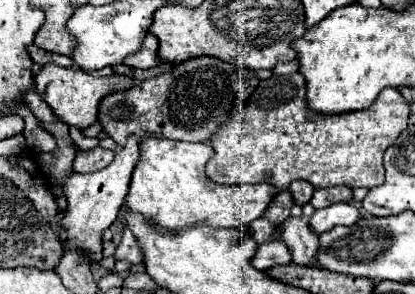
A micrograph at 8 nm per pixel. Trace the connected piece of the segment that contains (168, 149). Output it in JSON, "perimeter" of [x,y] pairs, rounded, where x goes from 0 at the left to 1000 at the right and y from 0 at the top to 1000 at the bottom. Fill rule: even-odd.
{"perimeter":[[[342,469],[337,544],[318,585],[304,701],[410,789],[467,762],[578,776],[627,741],[670,646],[660,646],[660,633],[641,633],[641,619],[622,633],[525,633],[492,592],[492,565],[506,531],[516,531],[506,483],[463,490],[405,469]]]}

